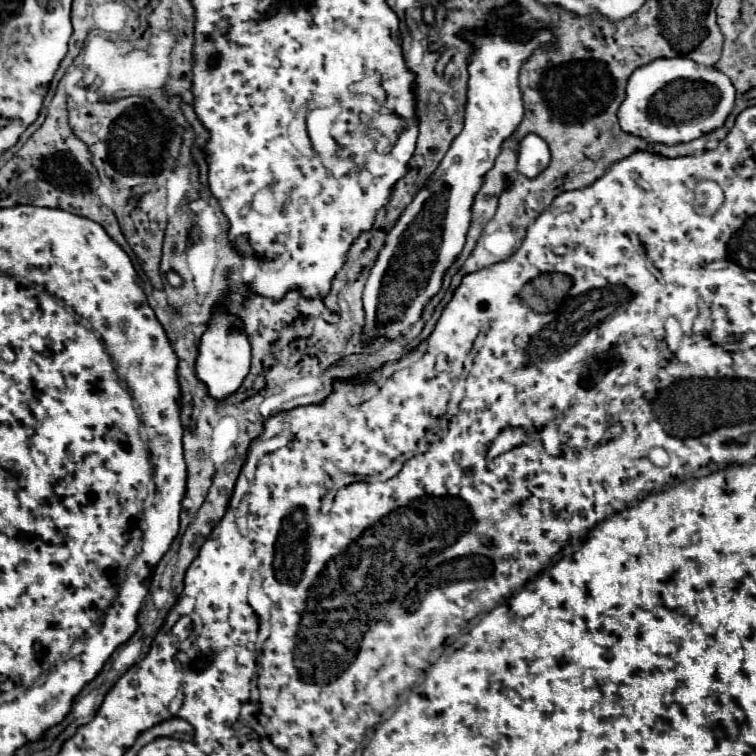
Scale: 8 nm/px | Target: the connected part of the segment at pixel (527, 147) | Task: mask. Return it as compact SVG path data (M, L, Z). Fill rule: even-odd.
M529 134L521 140L519 146L519 160L517 170L525 174L527 178L537 178L551 162L549 146L543 138L537 138L537 134Z

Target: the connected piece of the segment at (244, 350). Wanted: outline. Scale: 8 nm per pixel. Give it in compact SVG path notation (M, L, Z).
M215 312L207 332L199 344L199 358L197 358L197 378L207 386L207 392L215 400L225 400L243 384L245 376L249 374L249 360L251 360L251 346L241 330L241 322L227 312Z

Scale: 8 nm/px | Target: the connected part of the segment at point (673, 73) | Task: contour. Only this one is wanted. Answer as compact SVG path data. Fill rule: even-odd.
M687 56L679 58L659 58L647 66L637 68L627 84L627 98L619 110L619 124L625 132L633 136L641 136L647 142L663 142L663 144L681 144L701 138L703 134L721 128L733 110L735 104L735 86L727 74L717 70L715 66L701 66Z

